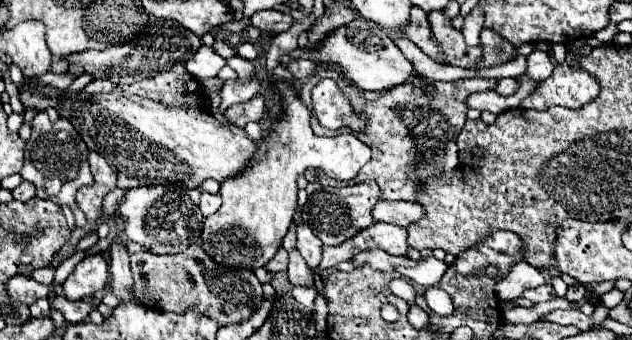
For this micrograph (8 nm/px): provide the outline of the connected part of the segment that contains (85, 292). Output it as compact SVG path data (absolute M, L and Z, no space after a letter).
M90 255L90 257L84 257L74 267L74 271L64 281L62 289L64 289L66 299L80 301L84 297L90 297L90 295L102 291L106 281L108 281L106 259L102 255Z

